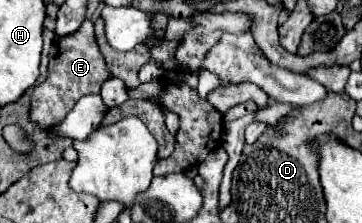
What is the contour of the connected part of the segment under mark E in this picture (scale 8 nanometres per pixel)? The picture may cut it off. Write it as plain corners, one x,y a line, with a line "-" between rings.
86,19
80,29
68,37
56,39
52,51
50,51
50,63
48,63
48,77
44,83
36,85
32,89
32,121
40,123
42,127
52,127
58,121
62,121
76,101
90,93
100,93
100,87
104,81
108,81
112,73
106,67
106,61
98,49
96,35
94,35
94,23

